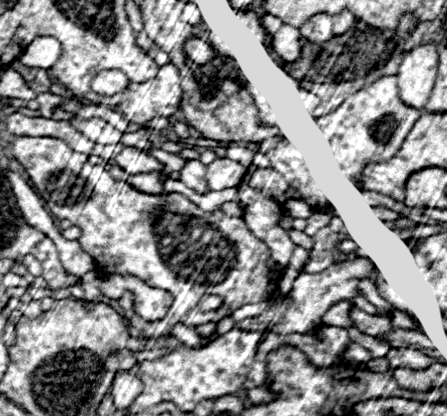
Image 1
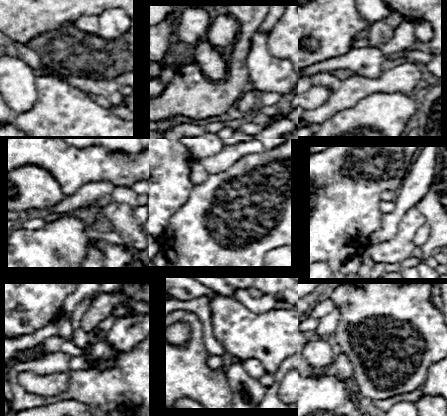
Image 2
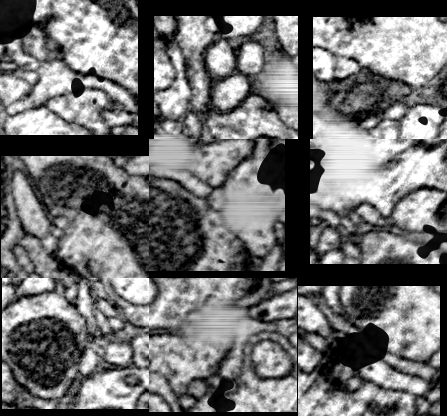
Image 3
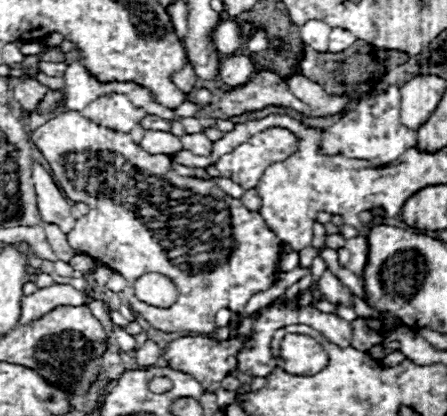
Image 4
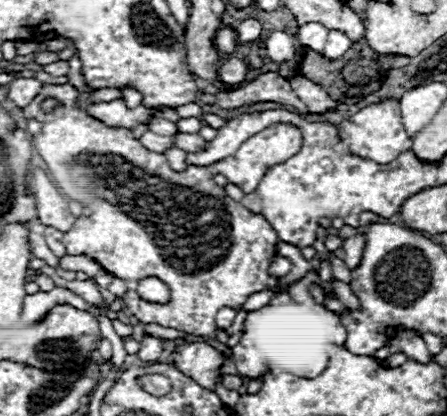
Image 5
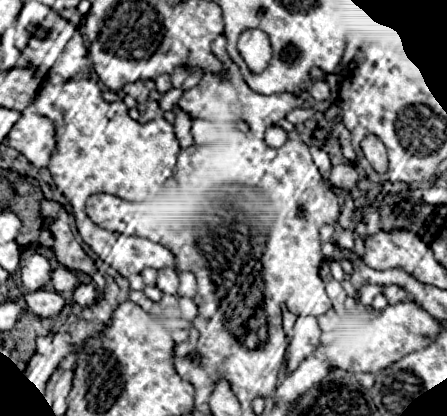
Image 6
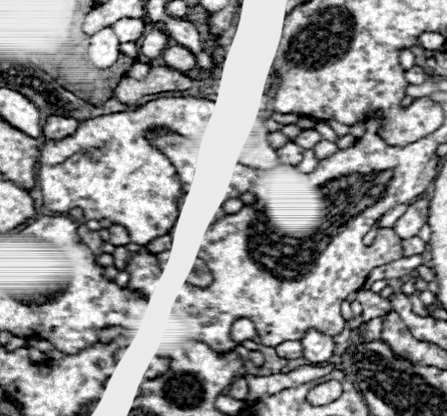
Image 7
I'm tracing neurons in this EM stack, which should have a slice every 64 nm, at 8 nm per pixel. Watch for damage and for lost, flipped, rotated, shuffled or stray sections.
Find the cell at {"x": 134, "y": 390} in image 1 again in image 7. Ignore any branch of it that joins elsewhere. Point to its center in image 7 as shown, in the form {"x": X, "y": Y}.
{"x": 317, "y": 348}

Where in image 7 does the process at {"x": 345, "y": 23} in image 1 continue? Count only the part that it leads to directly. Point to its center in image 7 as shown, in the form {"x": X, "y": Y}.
{"x": 103, "y": 49}

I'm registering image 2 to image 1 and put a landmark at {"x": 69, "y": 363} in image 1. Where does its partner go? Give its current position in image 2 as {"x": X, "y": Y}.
{"x": 381, "y": 328}

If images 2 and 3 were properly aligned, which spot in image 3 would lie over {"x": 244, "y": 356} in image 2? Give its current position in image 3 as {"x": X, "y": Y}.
{"x": 204, "y": 378}

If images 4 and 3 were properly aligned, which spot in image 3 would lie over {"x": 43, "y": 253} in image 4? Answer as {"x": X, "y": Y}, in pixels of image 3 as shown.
{"x": 20, "y": 267}

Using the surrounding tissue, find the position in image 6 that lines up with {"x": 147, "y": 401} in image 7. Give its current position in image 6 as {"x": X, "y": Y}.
{"x": 277, "y": 18}

